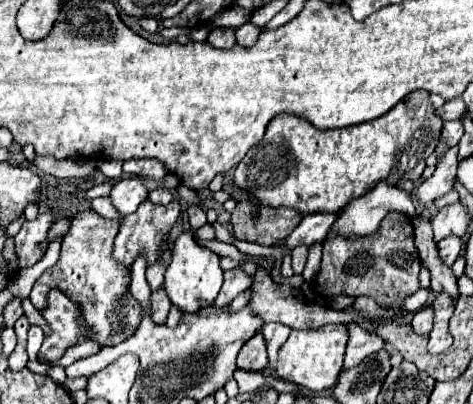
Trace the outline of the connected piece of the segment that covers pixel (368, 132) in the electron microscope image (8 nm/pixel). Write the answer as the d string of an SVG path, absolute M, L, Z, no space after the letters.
M414 90L412 94L408 94L406 98L402 98L388 114L372 120L372 122L364 122L364 124L356 124L356 126L348 126L348 128L334 128L334 130L318 130L316 126L312 126L306 118L300 118L300 116L294 116L294 114L278 114L274 120L270 120L268 128L266 128L266 134L264 138L252 146L248 150L248 154L240 160L240 164L236 166L236 172L234 172L234 182L238 188L254 194L264 206L272 206L272 208L278 208L278 206L288 206L288 208L294 208L302 214L306 212L340 212L350 200L354 198L360 198L362 194L366 194L372 186L376 186L380 180L388 180L390 178L390 184L396 184L400 178L406 178L406 180L416 180L420 178L422 170L426 168L426 158L436 150L436 144L438 144L438 138L440 138L440 130L442 130L442 118L434 114L434 106L430 102L430 94L426 90Z

